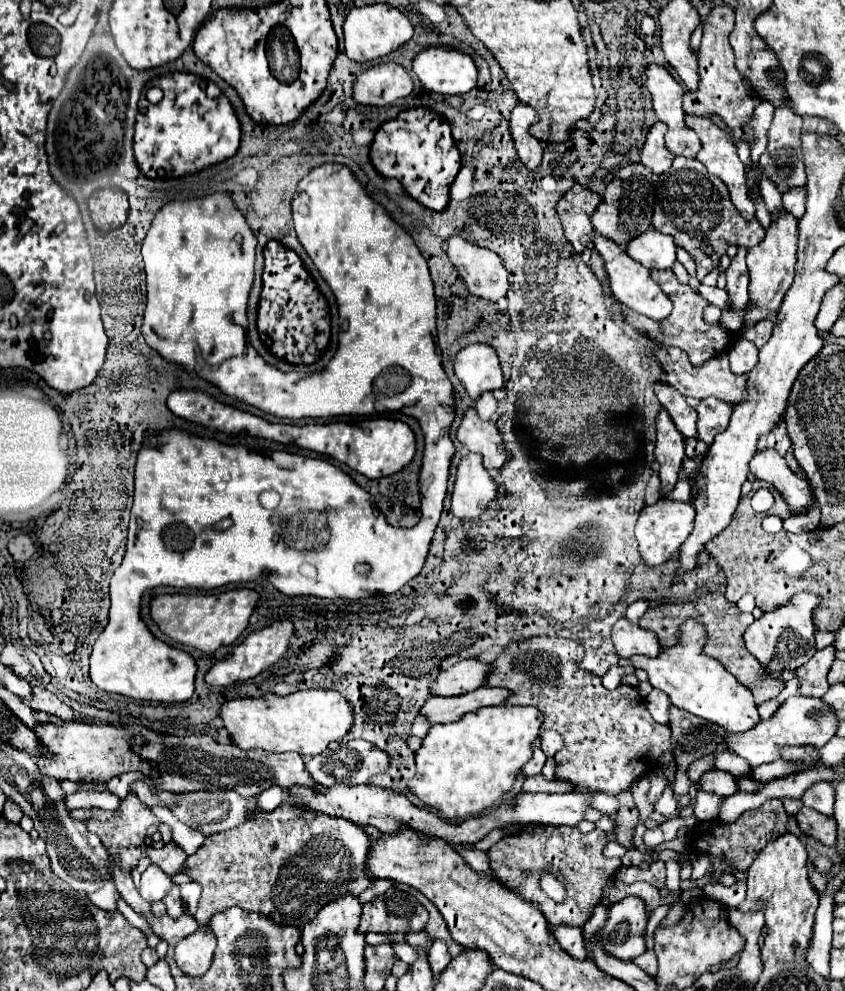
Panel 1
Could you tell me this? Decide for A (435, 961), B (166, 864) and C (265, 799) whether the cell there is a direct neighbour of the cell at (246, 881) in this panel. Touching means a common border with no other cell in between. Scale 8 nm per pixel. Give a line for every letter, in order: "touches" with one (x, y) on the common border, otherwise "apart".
A: apart
B: touches (184, 863)
C: touches (270, 810)

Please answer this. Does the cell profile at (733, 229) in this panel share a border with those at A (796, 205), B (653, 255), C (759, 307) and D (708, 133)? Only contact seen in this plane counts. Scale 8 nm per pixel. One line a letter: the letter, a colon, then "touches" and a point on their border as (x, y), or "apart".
A: apart
B: touches (666, 234)
C: touches (759, 242)
D: touches (727, 189)

